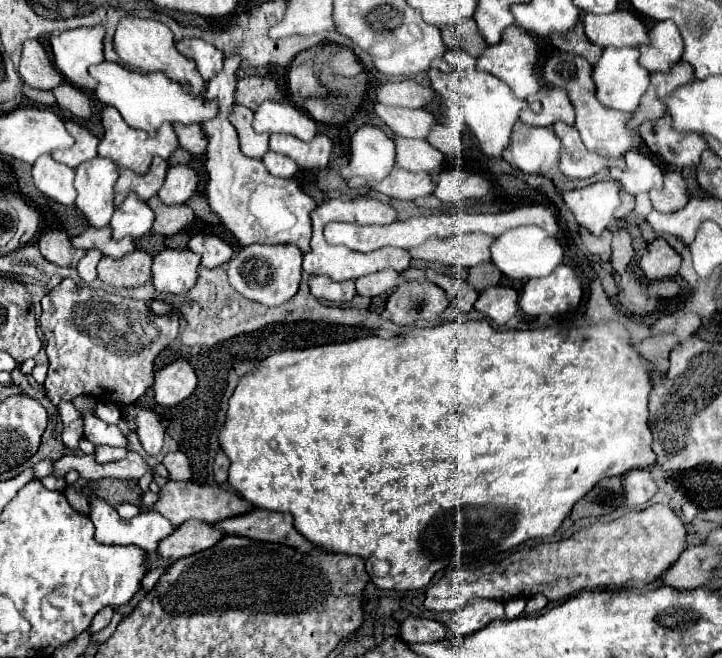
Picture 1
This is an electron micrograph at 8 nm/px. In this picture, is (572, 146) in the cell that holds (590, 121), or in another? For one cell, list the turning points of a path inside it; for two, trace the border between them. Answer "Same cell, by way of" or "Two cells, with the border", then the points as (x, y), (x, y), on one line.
Two cells, with the border (574, 125), (579, 131), (581, 140), (588, 151), (608, 158), (624, 157)

